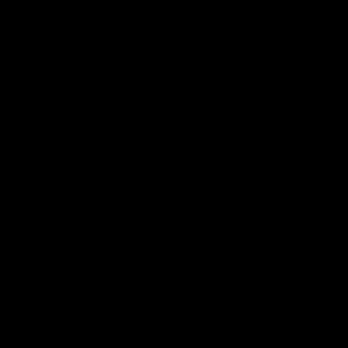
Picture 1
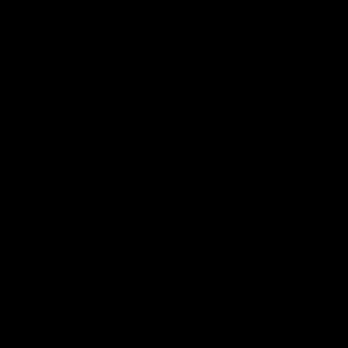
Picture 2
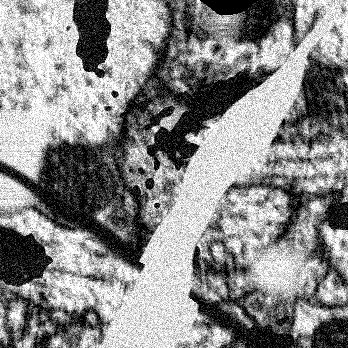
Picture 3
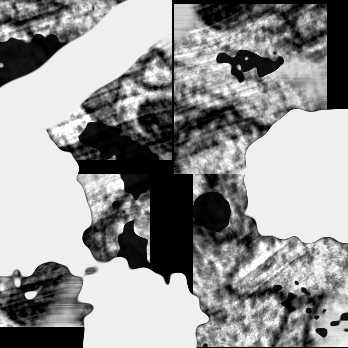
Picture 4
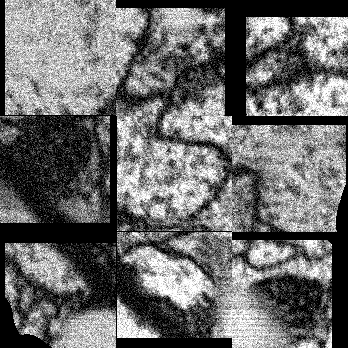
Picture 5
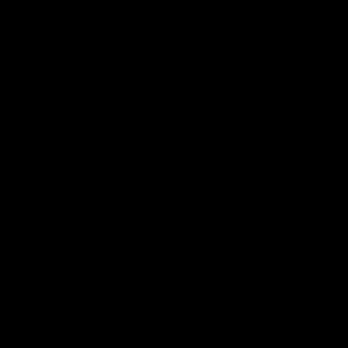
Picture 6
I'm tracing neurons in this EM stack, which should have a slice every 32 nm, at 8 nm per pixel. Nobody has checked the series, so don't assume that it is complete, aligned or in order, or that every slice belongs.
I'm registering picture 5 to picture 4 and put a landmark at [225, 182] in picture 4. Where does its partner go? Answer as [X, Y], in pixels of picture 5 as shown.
[154, 46]

